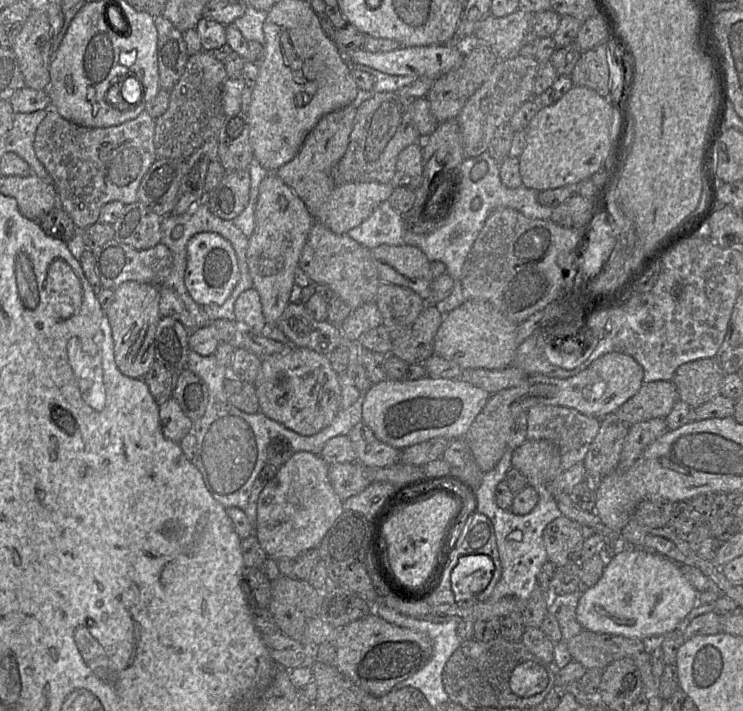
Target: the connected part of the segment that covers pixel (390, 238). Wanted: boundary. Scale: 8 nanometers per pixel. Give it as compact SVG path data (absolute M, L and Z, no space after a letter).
M386 200L365 221L346 234L360 245L373 249L379 245L403 244L403 230L404 216Z

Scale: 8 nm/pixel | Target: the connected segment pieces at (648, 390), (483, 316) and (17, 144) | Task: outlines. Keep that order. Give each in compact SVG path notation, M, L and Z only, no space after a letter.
M672 380L643 383L639 391L616 411L616 415L631 426L652 418L665 418L677 401L678 392Z
M465 301L444 315L434 337L434 355L453 361L462 369L504 369L515 358L517 326L485 301Z
M37 110L32 113L14 113L13 127L3 139L6 151L19 155L29 164L32 174L47 183L52 183L50 174L36 156L34 149L37 128L47 116L47 112L47 110Z

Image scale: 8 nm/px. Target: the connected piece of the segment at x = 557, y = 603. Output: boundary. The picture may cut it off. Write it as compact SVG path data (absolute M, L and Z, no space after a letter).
M578 592L569 595L552 595L550 598L548 613L556 618L563 642L569 641L583 630L576 619L579 599L580 593Z

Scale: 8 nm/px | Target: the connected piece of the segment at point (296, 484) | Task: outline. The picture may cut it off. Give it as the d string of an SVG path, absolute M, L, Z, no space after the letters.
M297 452L265 485L257 501L254 535L267 557L293 559L305 550L318 548L344 511L343 501L336 495L328 478L328 465L320 456Z

